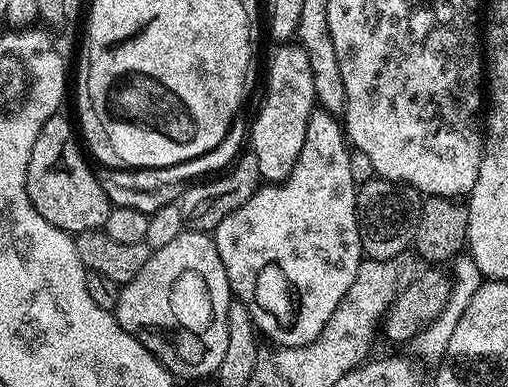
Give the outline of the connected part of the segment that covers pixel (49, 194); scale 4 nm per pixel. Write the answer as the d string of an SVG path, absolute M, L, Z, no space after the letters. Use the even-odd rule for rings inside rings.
M63 115L49 118L41 127L41 135L37 135L37 143L33 143L27 168L27 194L41 219L72 235L102 229L113 207L103 190L103 181L95 178L94 171L87 166L75 142L75 133Z

